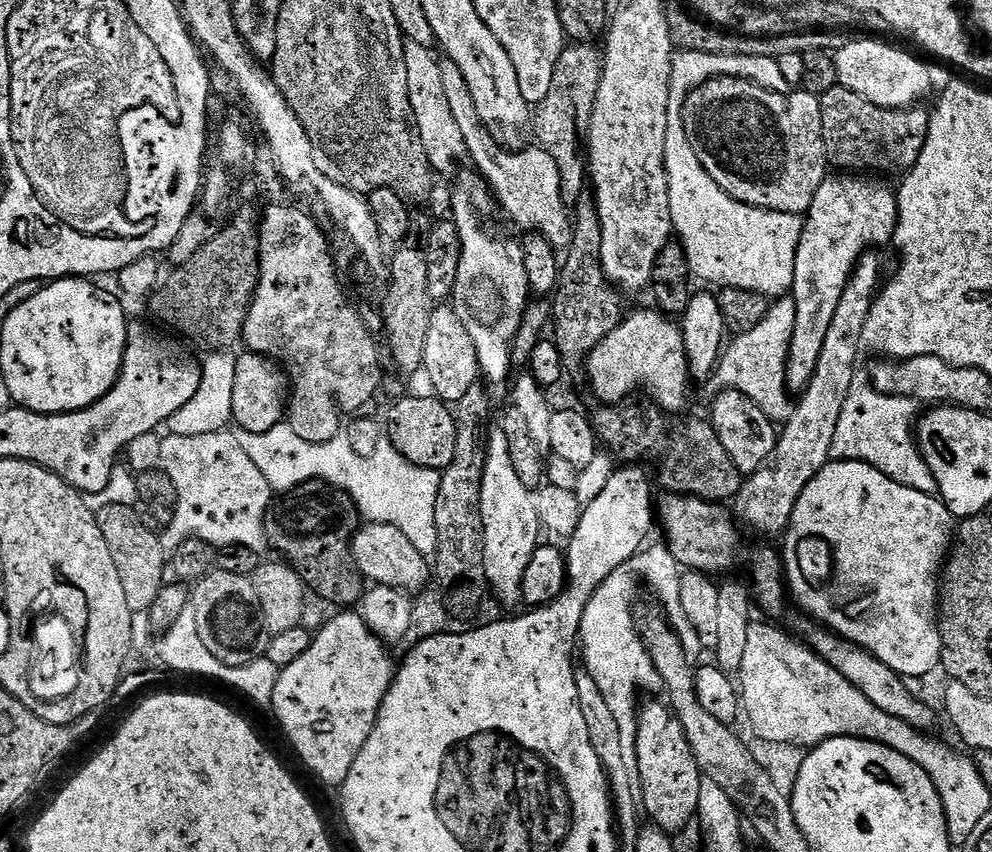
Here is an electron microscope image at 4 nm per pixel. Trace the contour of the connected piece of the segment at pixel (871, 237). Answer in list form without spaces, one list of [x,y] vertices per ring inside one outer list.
[[[860,174],[829,175],[822,186],[818,186],[814,202],[803,217],[800,241],[794,250],[790,281],[790,295],[796,303],[796,313],[784,374],[789,393],[803,392],[810,382],[818,366],[818,354],[822,354],[822,345],[826,343],[830,318],[834,318],[838,298],[848,285],[857,261],[869,246],[880,246],[876,244],[891,241],[896,235],[898,196],[884,184],[887,183]]]

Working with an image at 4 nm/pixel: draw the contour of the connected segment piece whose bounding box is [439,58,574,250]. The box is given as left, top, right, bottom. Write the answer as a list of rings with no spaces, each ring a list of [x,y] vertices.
[[[447,58],[441,59],[439,65],[442,76],[442,91],[446,94],[446,102],[450,102],[450,114],[462,134],[463,151],[472,155],[472,160],[476,163],[477,170],[488,179],[488,184],[492,187],[492,192],[496,195],[497,202],[504,207],[505,214],[518,227],[525,228],[523,230],[525,233],[541,236],[546,242],[550,242],[553,249],[567,249],[572,241],[574,220],[570,215],[569,205],[564,200],[560,179],[562,168],[558,160],[556,162],[554,158],[556,156],[541,146],[524,148],[521,152],[512,152],[516,150],[509,150],[507,147],[502,146],[501,141],[485,128],[484,123],[480,120],[480,115],[476,113],[474,100],[470,98],[470,90],[466,86],[466,80],[462,78],[462,70],[458,70],[455,62]]]

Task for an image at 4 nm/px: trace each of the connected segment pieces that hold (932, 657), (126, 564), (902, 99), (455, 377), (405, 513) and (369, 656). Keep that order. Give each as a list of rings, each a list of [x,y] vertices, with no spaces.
[[[832,460],[825,464],[798,498],[792,511],[792,517],[783,533],[784,552],[782,551],[782,576],[786,581],[787,591],[796,599],[796,604],[808,616],[816,619],[817,625],[829,632],[835,632],[842,640],[848,640],[858,648],[865,648],[871,656],[878,658],[890,670],[894,670],[901,678],[908,676],[924,676],[932,672],[940,664],[940,626],[938,623],[938,581],[942,575],[942,565],[950,551],[954,539],[954,517],[943,500],[930,494],[922,494],[910,486],[902,486],[894,482],[882,470],[874,470],[866,462],[857,460]]]
[[[104,506],[96,512],[96,522],[110,549],[122,590],[125,591],[126,604],[133,613],[146,612],[164,585],[166,548],[161,537],[140,523],[139,511],[134,506]]]
[[[856,40],[836,52],[839,87],[854,90],[883,108],[910,108],[924,102],[932,88],[932,72],[916,56],[880,40]]]
[[[436,306],[428,313],[422,371],[432,383],[431,391],[449,406],[455,406],[462,394],[469,392],[481,379],[482,373],[480,365],[476,363],[472,339],[468,336],[466,326],[458,322],[458,314],[450,306]]]
[[[344,438],[326,442],[326,450],[328,450],[328,454],[324,456],[324,464],[326,464],[328,474],[323,483],[331,484],[333,488],[339,488],[341,492],[347,494],[352,499],[352,503],[356,505],[357,513],[365,521],[398,526],[398,530],[402,530],[402,534],[406,534],[406,538],[410,542],[410,546],[414,546],[414,550],[418,550],[425,558],[435,557],[438,546],[436,503],[440,493],[441,477],[441,473],[437,469],[414,466],[409,460],[402,458],[402,454],[398,454],[398,450],[391,442],[381,443],[380,448],[374,450],[374,454],[369,456],[354,454],[354,450]]]
[[[340,610],[333,620],[328,620],[309,643],[308,649],[290,662],[290,666],[279,669],[272,686],[270,712],[276,715],[286,739],[292,743],[300,760],[324,784],[338,788],[344,784],[362,750],[366,738],[370,738],[376,718],[388,687],[394,679],[394,660],[388,657],[384,641],[362,622],[355,611]]]

